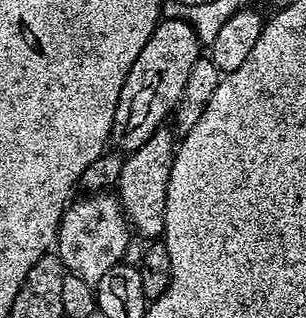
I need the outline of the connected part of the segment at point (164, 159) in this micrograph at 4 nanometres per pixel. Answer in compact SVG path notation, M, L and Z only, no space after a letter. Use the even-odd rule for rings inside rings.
M162 126L139 146L139 150L128 153L123 162L123 170L117 179L115 195L121 202L125 219L134 229L137 228L149 238L157 238L165 231L165 199L167 182L171 182L171 166L175 151L175 132L172 127ZM174 136L174 140L173 140Z

